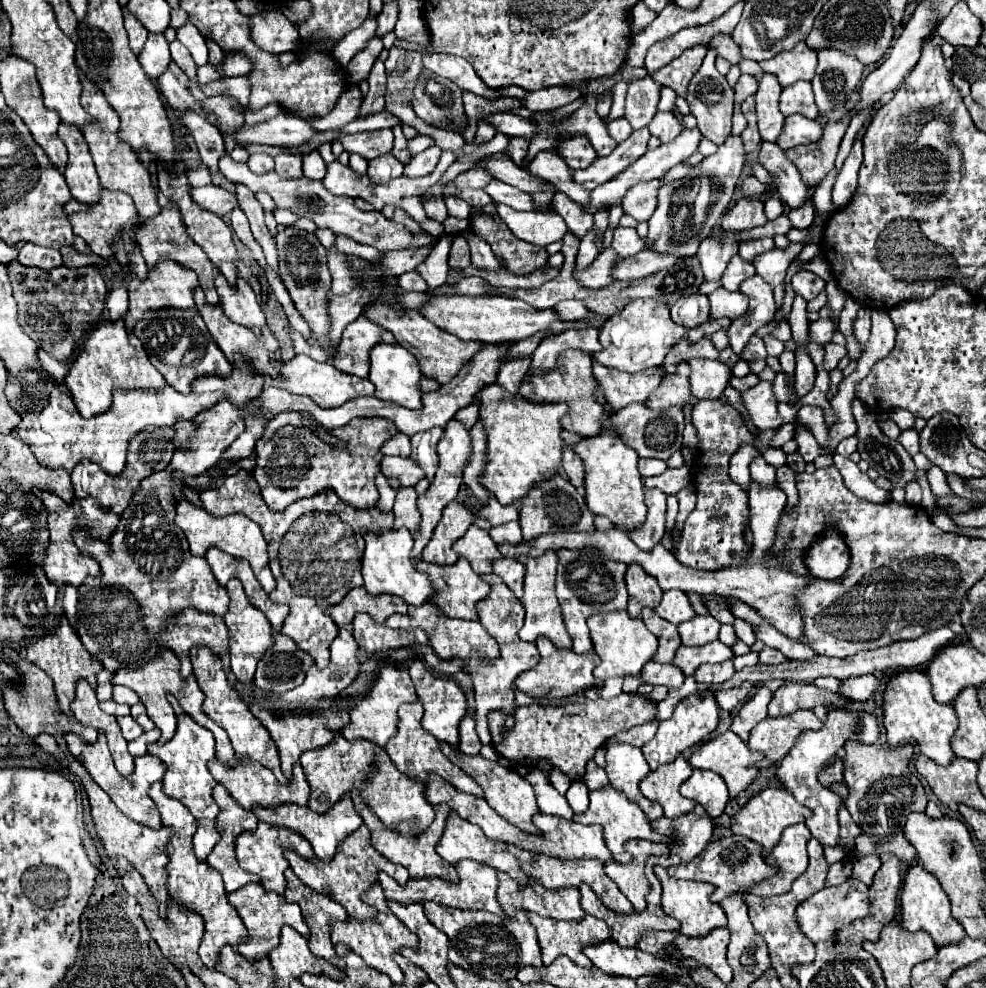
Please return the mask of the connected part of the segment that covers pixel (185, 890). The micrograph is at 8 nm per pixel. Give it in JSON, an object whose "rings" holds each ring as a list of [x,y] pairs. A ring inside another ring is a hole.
{"rings":[[[161,783],[151,787],[149,793],[151,793],[151,799],[155,801],[155,805],[157,805],[159,813],[161,813],[163,825],[171,825],[175,829],[175,837],[171,839],[171,845],[169,845],[169,865],[167,865],[167,871],[169,871],[169,883],[167,883],[169,897],[175,903],[179,903],[181,907],[193,909],[195,913],[199,913],[203,917],[205,935],[201,939],[199,957],[209,969],[215,969],[217,963],[219,963],[221,947],[231,945],[233,949],[237,949],[241,941],[247,941],[249,933],[243,927],[243,921],[237,917],[235,907],[227,901],[227,893],[225,893],[225,887],[223,887],[223,881],[221,881],[219,873],[215,873],[215,869],[211,869],[207,863],[199,865],[199,861],[197,861],[197,857],[193,853],[193,843],[191,843],[193,825],[195,825],[193,815],[177,799],[167,797],[161,791]]]}

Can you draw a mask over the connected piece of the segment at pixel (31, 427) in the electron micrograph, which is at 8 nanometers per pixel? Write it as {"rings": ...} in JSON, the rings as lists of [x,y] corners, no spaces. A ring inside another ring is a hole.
{"rings":[[[239,357],[239,361],[235,361],[231,379],[215,375],[201,377],[193,381],[193,389],[189,395],[175,393],[175,389],[171,389],[169,385],[163,391],[123,391],[123,417],[119,417],[117,415],[119,411],[113,407],[105,415],[99,415],[91,421],[83,421],[73,403],[73,397],[69,393],[59,391],[53,381],[43,383],[37,373],[29,373],[27,377],[23,377],[23,381],[15,381],[15,377],[9,377],[7,399],[21,415],[21,429],[17,429],[19,439],[23,439],[31,447],[41,465],[49,469],[61,467],[71,473],[79,461],[89,459],[97,463],[105,473],[119,475],[127,465],[129,441],[137,433],[141,433],[147,425],[153,423],[173,425],[179,417],[189,421],[203,409],[215,405],[215,401],[221,401],[223,397],[231,397],[235,405],[243,405],[255,399],[259,395],[259,389],[267,383],[271,383],[271,377],[253,373]]]}

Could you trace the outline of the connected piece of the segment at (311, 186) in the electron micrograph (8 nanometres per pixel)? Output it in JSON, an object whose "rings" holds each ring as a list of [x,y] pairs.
{"rings":[[[223,155],[219,159],[219,173],[233,181],[235,185],[245,185],[249,187],[253,193],[257,191],[265,191],[273,197],[275,205],[279,209],[289,209],[293,211],[297,217],[307,217],[311,219],[319,229],[331,229],[335,235],[343,235],[343,237],[349,237],[357,243],[365,243],[365,245],[373,245],[377,247],[379,251],[393,251],[393,249],[405,249],[405,247],[423,247],[423,245],[429,245],[433,243],[433,237],[429,237],[427,233],[421,233],[421,235],[411,235],[403,225],[399,223],[393,223],[393,221],[387,221],[381,213],[377,211],[361,211],[355,207],[353,199],[351,197],[339,197],[339,195],[333,195],[329,193],[321,181],[313,181],[313,179],[307,179],[307,177],[299,177],[299,179],[283,179],[277,175],[277,171],[269,171],[269,173],[263,173],[263,175],[257,175],[253,173],[245,163],[237,163],[237,161],[231,161],[229,155]]]}

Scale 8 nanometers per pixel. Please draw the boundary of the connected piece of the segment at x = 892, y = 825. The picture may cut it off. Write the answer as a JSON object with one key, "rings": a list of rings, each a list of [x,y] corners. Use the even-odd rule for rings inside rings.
{"rings":[[[847,741],[845,751],[845,783],[849,787],[847,809],[853,821],[861,827],[861,835],[855,839],[855,859],[891,853],[901,861],[911,861],[915,857],[915,849],[903,837],[903,825],[909,811],[925,811],[927,805],[923,785],[909,769],[913,745],[907,743],[895,749],[883,749],[879,745]]]}

